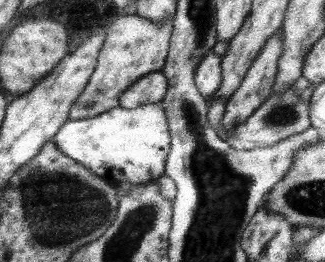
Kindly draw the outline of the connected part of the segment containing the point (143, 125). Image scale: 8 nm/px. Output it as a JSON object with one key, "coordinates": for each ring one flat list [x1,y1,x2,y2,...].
{"coordinates":[[160,102,141,105,136,109,118,106,86,119,69,118,60,129,51,142,56,143,62,154,109,184,128,182,146,185,164,175,170,135,167,117]]}

